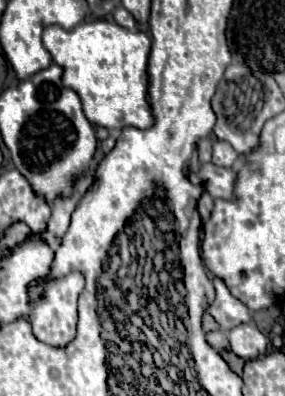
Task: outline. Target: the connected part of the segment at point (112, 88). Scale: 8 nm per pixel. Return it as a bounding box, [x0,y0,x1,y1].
[42,20,152,132]

